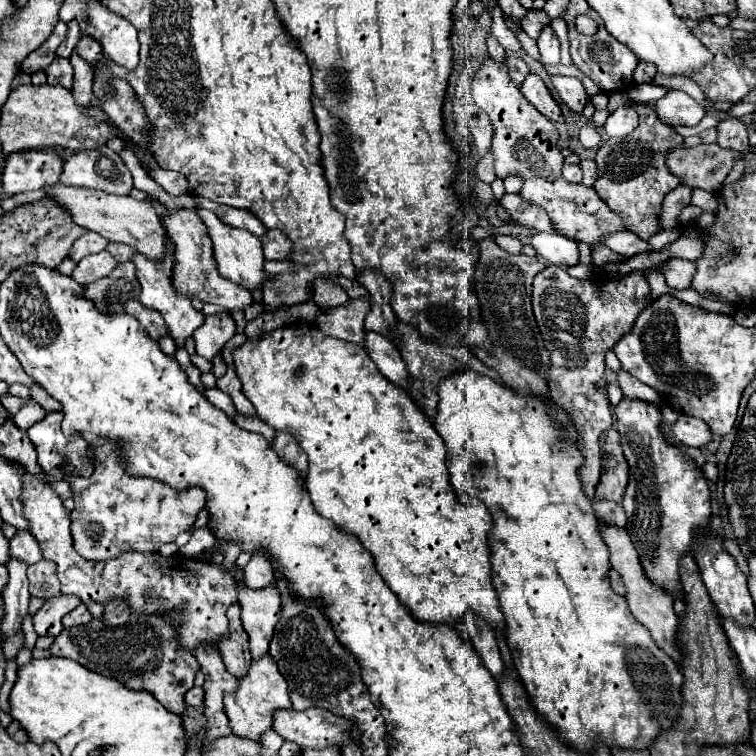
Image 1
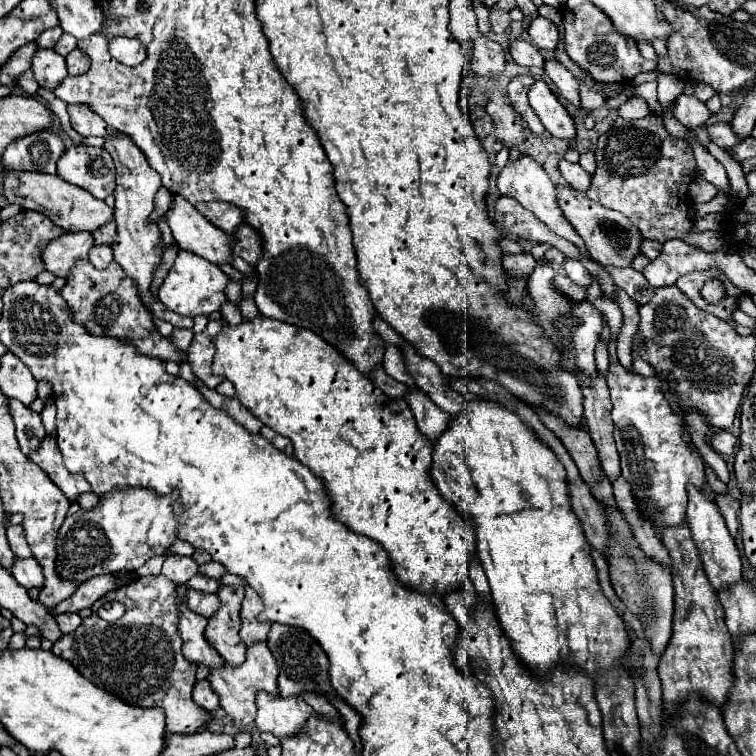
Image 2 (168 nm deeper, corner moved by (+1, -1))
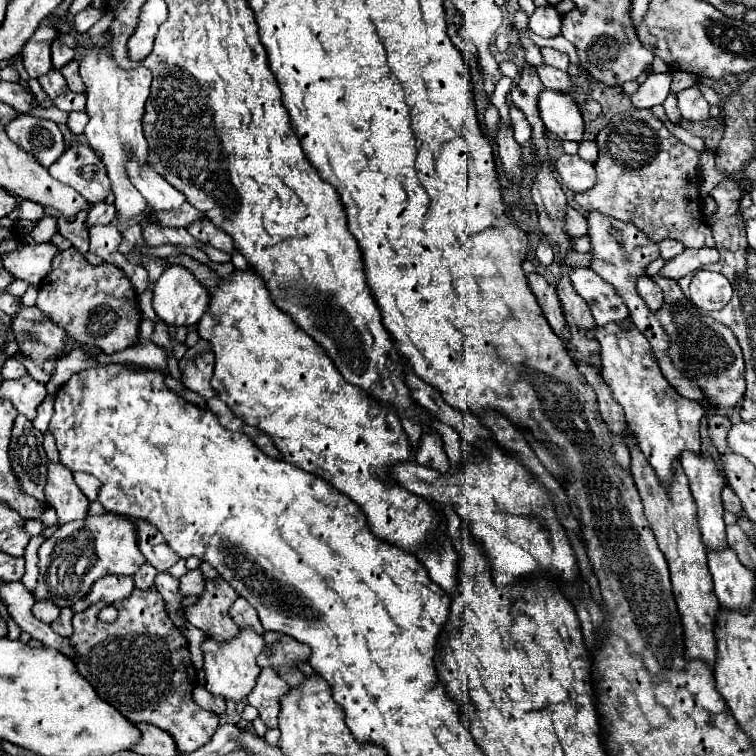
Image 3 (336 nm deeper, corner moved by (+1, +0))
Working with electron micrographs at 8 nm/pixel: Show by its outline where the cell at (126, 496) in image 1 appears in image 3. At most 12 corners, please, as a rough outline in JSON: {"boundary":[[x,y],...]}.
{"boundary":[[106,513],[56,529],[32,595],[56,607],[146,557],[136,525]]}

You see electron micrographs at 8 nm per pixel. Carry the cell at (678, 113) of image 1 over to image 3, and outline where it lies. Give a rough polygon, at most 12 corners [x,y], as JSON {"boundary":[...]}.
{"boundary":[[696,85],[678,93],[688,121],[710,119],[710,105]]}

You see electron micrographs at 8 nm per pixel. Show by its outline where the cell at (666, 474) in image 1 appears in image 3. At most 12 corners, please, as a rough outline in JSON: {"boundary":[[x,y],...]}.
{"boundary":[[630,323],[596,325],[602,377],[662,485],[700,451],[702,405]]}

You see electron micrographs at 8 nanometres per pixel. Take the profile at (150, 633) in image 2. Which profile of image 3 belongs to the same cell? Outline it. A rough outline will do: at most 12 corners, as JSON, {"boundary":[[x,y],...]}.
{"boundary":[[160,593],[72,617],[80,675],[128,721],[194,753],[218,715],[192,701],[188,643]]}

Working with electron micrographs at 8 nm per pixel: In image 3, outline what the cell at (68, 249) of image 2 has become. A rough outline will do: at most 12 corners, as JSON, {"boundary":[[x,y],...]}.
{"boundary":[[52,243],[22,245],[4,255],[14,279],[38,285],[58,249]]}

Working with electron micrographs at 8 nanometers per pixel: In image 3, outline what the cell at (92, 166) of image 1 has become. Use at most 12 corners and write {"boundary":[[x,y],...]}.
{"boundary":[[84,143],[66,149],[50,175],[90,203],[110,181],[102,159]]}

